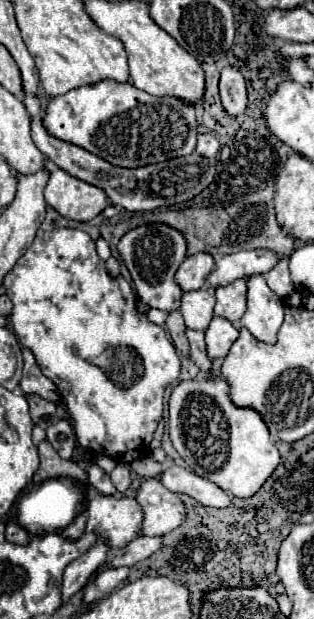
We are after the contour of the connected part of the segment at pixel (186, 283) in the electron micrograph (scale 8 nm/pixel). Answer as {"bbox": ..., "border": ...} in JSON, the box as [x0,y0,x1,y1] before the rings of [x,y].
{"bbox":[173,252,213,292],"border":[[[201,252],[195,256],[187,256],[173,278],[183,292],[191,292],[191,290],[203,288],[205,276],[211,272],[211,268],[213,268],[213,258]]]}

